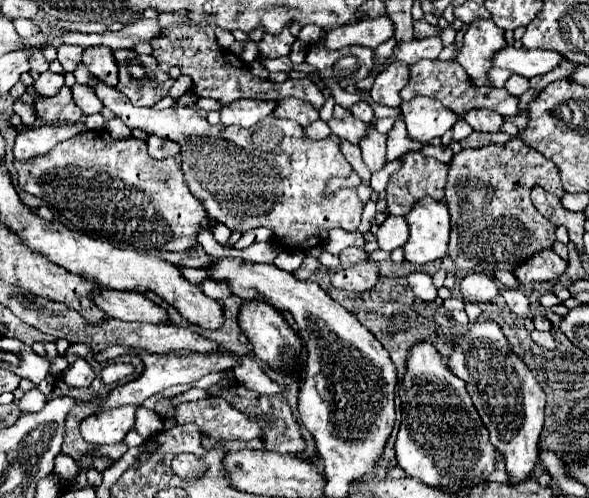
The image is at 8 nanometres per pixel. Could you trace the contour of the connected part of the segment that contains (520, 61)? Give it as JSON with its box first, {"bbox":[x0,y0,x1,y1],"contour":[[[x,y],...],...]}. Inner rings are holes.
{"bbox":[491,47,563,79],"contour":[[[503,47],[499,49],[491,63],[493,67],[501,67],[501,69],[509,69],[511,73],[523,75],[527,79],[535,77],[535,75],[543,75],[551,69],[555,69],[559,65],[563,57],[557,51],[543,51],[543,49],[517,49],[517,47]]]}

